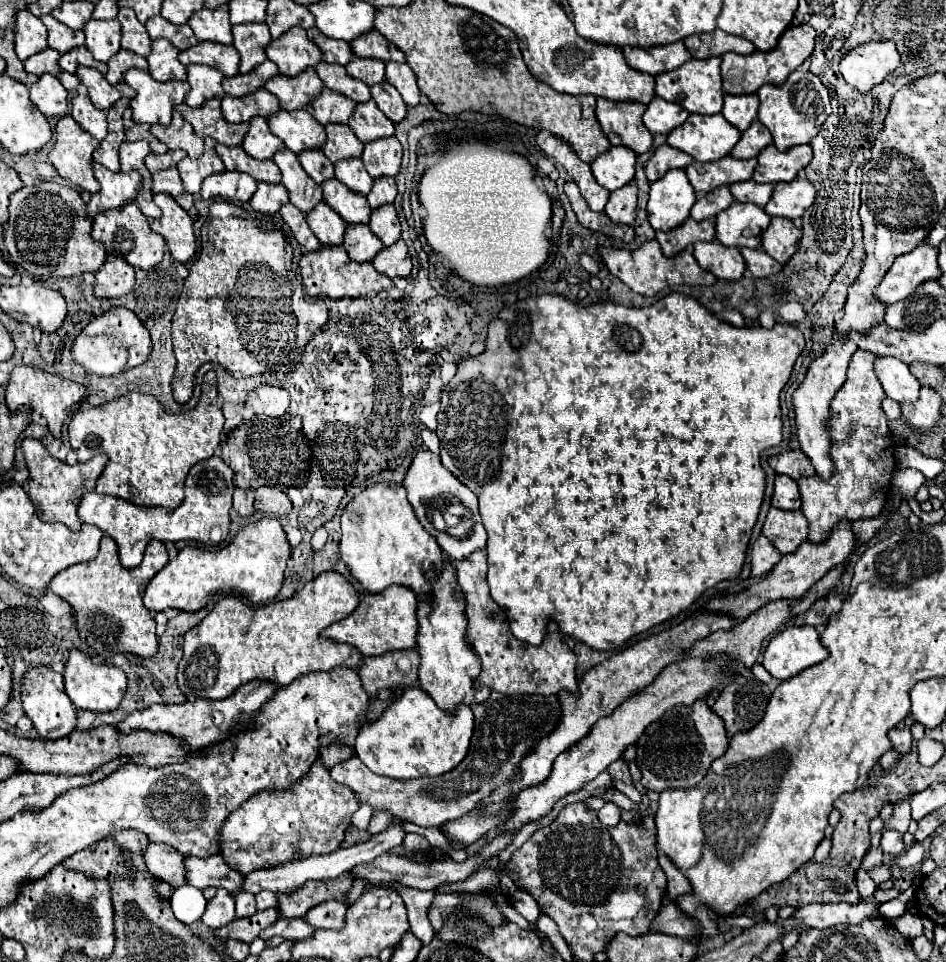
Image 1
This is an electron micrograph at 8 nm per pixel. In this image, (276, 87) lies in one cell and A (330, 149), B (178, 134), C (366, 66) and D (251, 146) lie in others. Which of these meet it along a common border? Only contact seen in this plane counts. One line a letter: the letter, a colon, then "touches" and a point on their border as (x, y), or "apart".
A: apart
B: apart
C: apart
D: apart

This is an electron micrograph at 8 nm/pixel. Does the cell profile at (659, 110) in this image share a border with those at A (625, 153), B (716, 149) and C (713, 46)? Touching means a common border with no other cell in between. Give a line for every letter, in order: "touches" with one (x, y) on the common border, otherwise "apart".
A: apart
B: touches (678, 126)
C: apart

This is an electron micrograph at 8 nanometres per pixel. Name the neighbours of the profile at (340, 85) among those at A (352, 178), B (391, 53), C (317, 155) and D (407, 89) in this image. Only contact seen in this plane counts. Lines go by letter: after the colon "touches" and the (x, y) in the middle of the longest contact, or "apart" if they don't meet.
A: apart
B: apart
C: apart
D: apart

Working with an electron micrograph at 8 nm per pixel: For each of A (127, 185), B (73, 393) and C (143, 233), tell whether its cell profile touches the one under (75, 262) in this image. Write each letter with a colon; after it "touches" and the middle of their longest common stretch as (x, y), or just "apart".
A: touches (86, 212)
B: apart
C: touches (96, 239)

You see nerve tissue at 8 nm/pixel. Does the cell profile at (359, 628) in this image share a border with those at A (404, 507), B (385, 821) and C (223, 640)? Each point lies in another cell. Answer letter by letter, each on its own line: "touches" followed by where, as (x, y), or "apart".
A: touches (394, 585)
B: apart
C: touches (340, 620)

